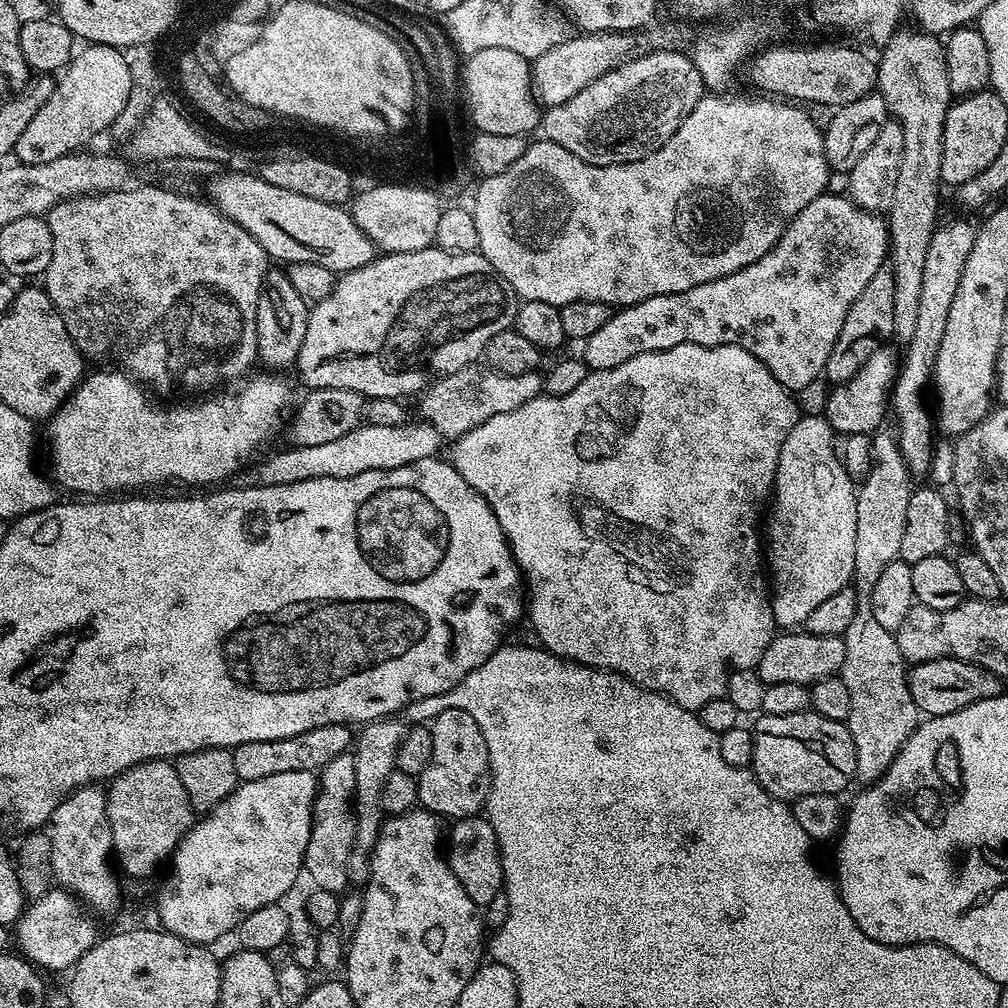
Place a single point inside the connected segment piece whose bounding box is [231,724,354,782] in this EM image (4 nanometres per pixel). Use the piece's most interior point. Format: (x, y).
(312, 750)

